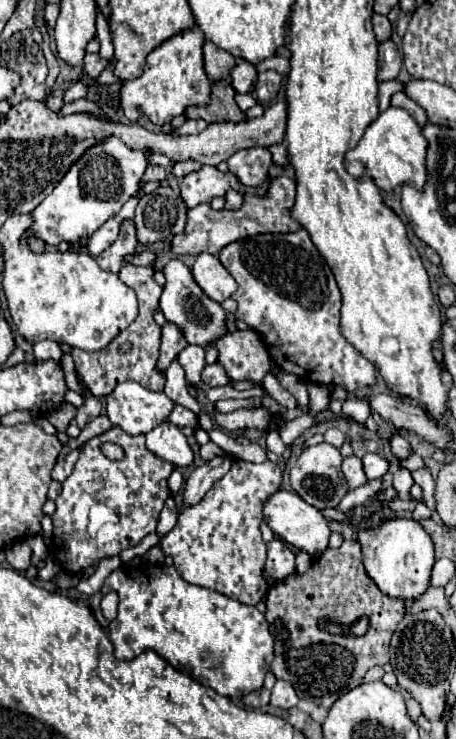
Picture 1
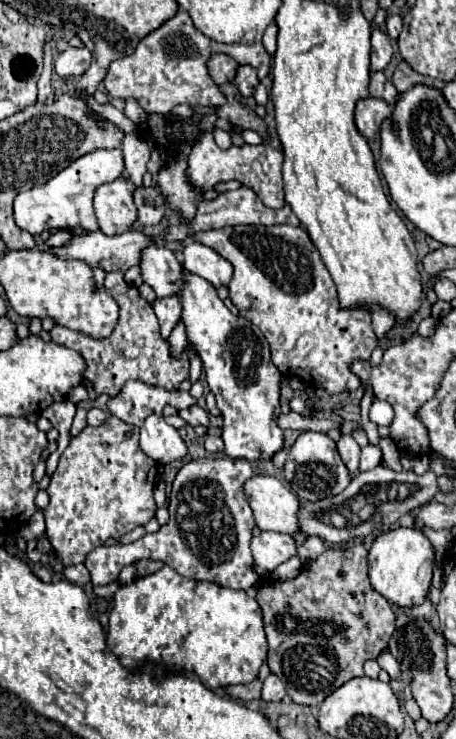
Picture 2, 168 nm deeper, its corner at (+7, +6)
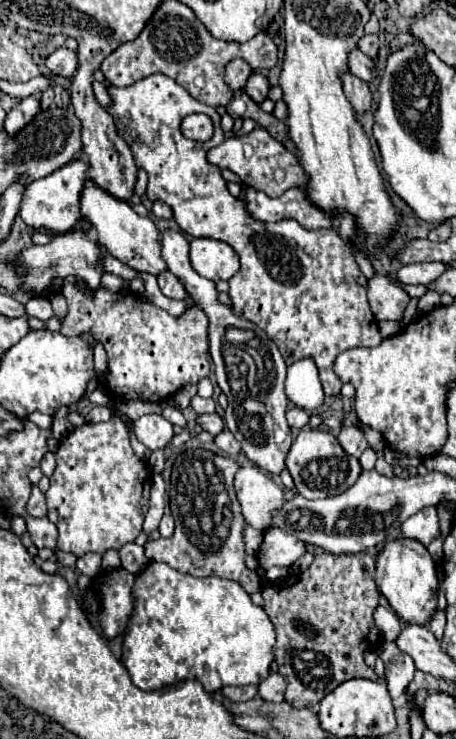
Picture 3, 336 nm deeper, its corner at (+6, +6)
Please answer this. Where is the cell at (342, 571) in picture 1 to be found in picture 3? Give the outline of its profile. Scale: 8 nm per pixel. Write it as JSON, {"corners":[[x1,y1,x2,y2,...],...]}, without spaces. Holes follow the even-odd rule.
{"corners":[[331,552,317,554,307,570,273,582,261,594,265,598,263,610,271,618,277,632,273,652,279,672,283,674,283,678,287,678,287,702,291,702,291,706,311,708,319,704,339,684,351,678,377,680,373,668,363,662,363,654,367,650,375,650,379,642,383,642,373,618,379,606,379,592,375,586,375,558,369,552,339,556]]}

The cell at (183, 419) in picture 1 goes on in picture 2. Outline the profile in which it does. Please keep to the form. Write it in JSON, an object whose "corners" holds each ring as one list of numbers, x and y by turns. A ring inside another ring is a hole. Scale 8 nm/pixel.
{"corners":[[190,406,190,408,186,408,186,410,180,410,178,412,190,426,198,426,198,424,202,424,202,426,210,426,210,418,208,418,208,412,204,410,204,408,200,408,200,406]]}

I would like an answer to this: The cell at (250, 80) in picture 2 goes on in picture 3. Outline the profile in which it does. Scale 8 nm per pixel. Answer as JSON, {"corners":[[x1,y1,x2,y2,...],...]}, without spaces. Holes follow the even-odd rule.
{"corners":[[253,72,247,80,247,86,245,86,245,92,255,100,255,102,263,102,267,98,267,92,269,92,269,82,263,74,259,72]]}

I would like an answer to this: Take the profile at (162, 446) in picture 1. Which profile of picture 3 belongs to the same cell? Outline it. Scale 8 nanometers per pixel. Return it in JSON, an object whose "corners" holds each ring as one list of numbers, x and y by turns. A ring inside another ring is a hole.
{"corners":[[147,414,135,420,135,436,151,452,165,448,173,438,173,424,159,414]]}

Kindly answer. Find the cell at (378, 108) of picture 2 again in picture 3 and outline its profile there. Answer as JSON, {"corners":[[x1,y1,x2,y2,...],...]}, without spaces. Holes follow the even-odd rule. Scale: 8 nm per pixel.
{"corners":[[345,74,343,76,343,88,345,88,345,96,351,102,351,106,355,108,355,112,363,114,373,106,373,94,363,80,355,78,353,74]]}

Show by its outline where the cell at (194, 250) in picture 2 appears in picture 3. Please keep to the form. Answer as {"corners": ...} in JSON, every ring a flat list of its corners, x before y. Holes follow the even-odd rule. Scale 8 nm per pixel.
{"corners":[[193,238,189,250,191,266,197,274,217,282,239,272,239,258,231,246,211,238]]}

